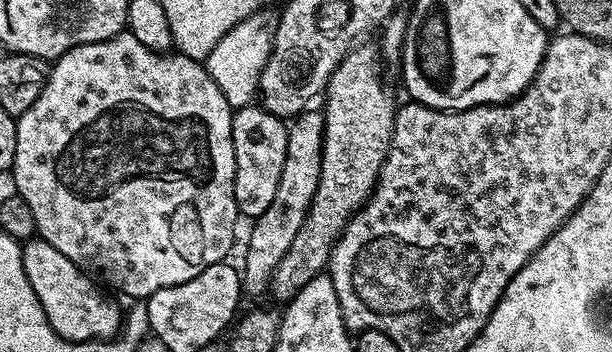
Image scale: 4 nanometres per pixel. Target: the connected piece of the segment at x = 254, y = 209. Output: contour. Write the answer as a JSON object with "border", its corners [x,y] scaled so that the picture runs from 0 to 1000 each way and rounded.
{"border":[[[426,301],[382,310],[377,332],[384,503],[381,551],[391,588],[392,616],[415,619],[433,608],[446,560],[453,554],[453,517],[459,517],[459,480],[466,472],[471,355],[444,318]]]}

